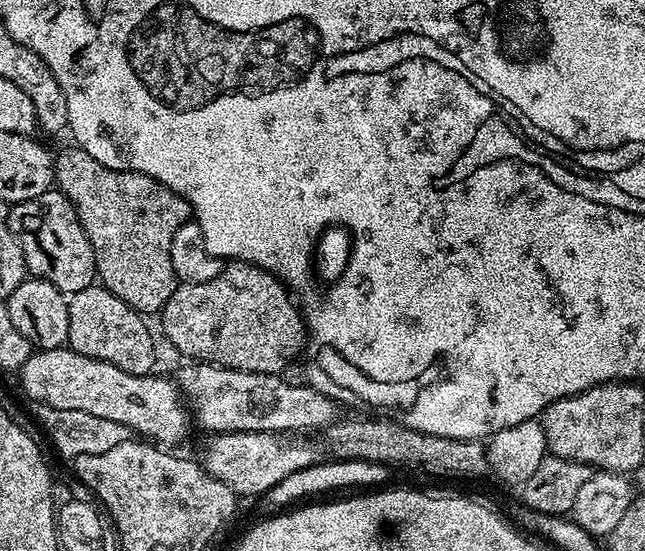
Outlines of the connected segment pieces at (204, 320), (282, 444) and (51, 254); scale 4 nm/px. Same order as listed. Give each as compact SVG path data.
M233 260L225 263L221 272L210 281L204 282L188 282L177 283L174 294L170 294L170 298L166 302L166 306L160 309L158 319L160 324L164 327L164 336L181 352L182 355L188 356L189 361L203 362L206 364L217 364L219 368L233 368L234 370L242 370L243 372L257 372L258 374L270 374L275 376L283 373L284 367L299 354L303 348L306 348L306 320L296 309L296 304L292 301L293 293L286 287L284 281L278 279L274 274L270 274L265 268L254 266L245 260Z
M222 432L211 437L204 448L202 466L218 482L226 482L237 497L263 497L282 478L290 478L303 468L314 466L320 459L320 452L308 441L308 438L293 438L291 435L271 432Z
M53 190L33 200L11 205L6 223L18 246L22 246L25 269L33 277L58 286L58 290L65 294L86 290L97 283L96 259L90 238L86 238L78 214L66 194Z

